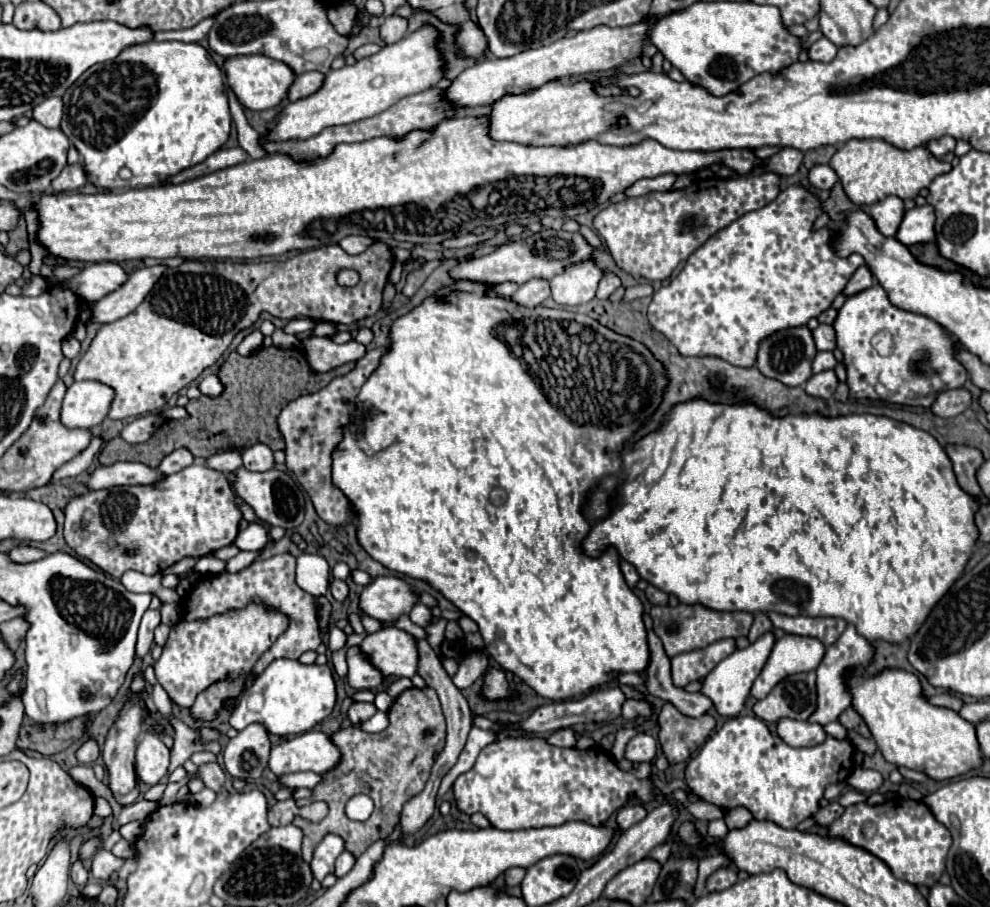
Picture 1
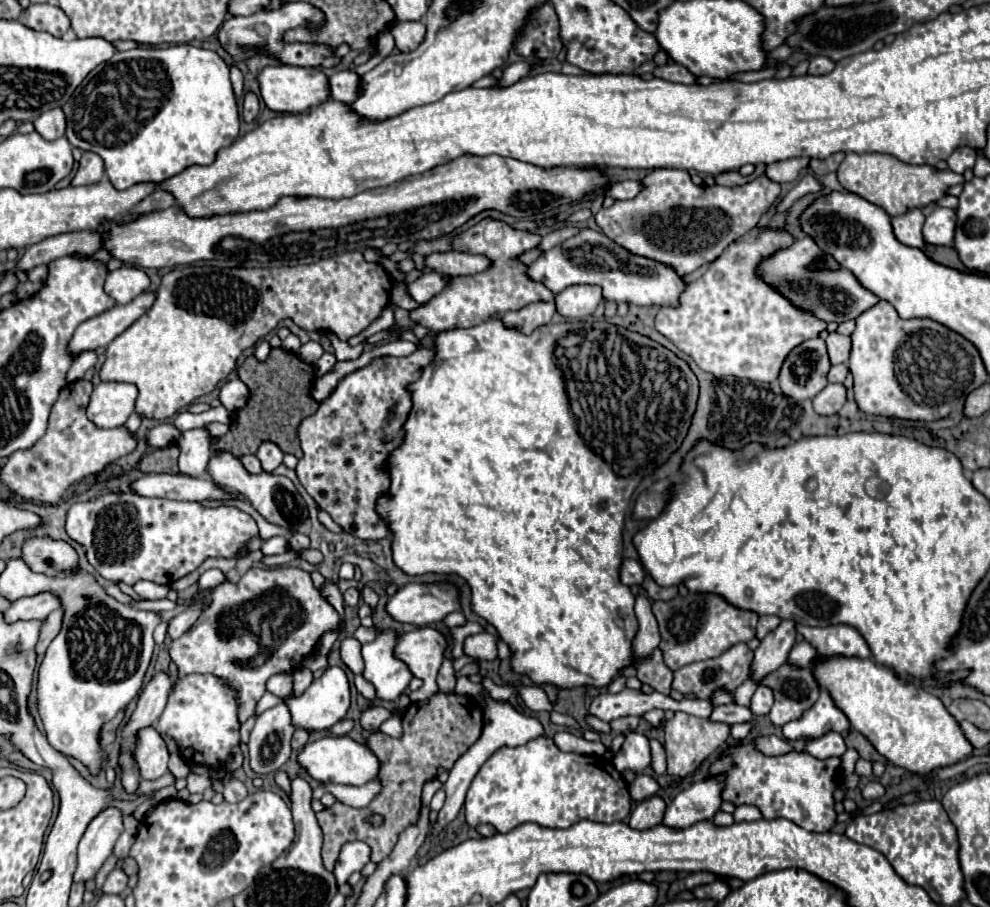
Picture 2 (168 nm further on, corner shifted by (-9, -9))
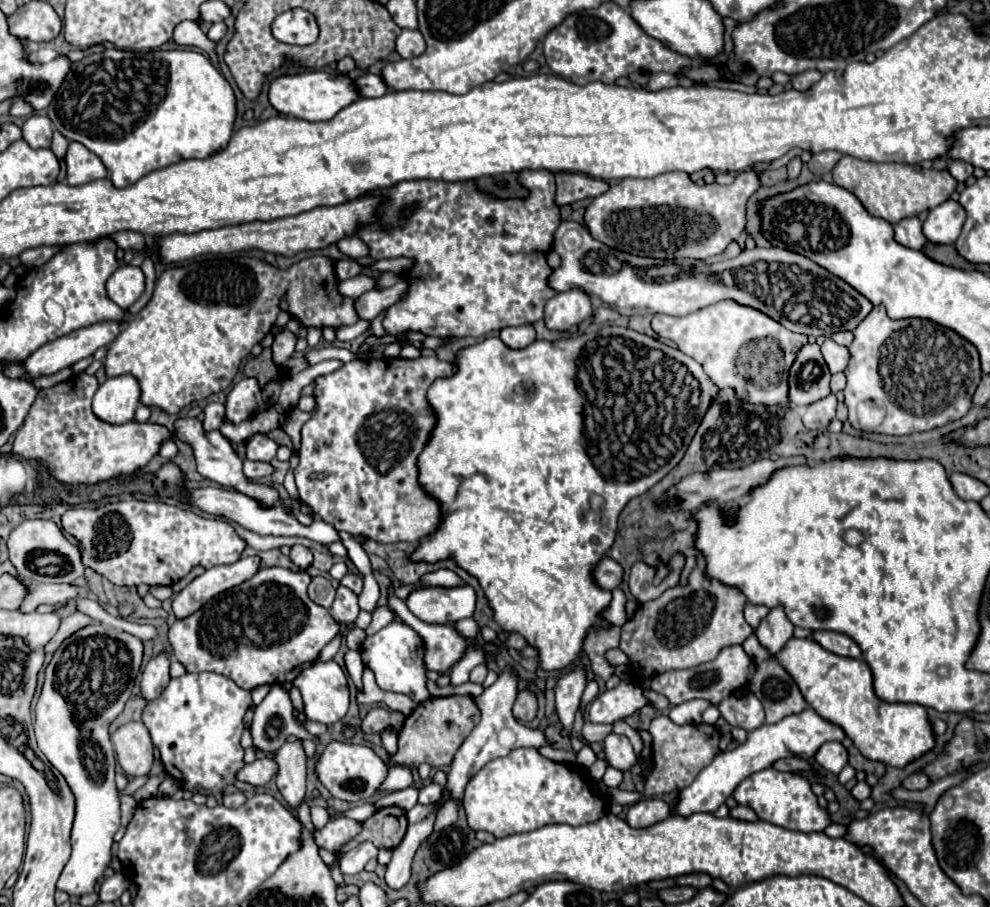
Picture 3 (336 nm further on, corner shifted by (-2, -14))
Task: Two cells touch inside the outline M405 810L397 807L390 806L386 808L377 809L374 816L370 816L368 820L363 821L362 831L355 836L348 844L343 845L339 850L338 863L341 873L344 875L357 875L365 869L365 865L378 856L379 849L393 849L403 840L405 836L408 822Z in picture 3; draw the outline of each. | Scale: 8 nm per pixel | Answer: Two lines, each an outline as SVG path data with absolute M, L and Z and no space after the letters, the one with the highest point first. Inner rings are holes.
M397 806L377 809L374 816L363 821L362 831L358 833L358 836L343 845L339 850L339 855L344 855L344 852L348 852L365 841L377 846L377 849L395 848L401 843L407 831L408 822L405 812Z
M369 841L361 842L355 848L338 856L341 873L344 875L357 875L365 869L365 865L378 856L379 849Z

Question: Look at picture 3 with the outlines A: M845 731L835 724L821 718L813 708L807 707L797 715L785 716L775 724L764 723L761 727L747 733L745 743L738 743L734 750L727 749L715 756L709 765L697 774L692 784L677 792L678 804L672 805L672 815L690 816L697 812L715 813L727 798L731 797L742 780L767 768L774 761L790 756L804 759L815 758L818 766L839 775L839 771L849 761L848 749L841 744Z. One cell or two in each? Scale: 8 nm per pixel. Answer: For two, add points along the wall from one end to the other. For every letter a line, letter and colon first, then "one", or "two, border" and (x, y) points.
A: two, border (840, 741), (826, 741), (815, 752), (814, 757)

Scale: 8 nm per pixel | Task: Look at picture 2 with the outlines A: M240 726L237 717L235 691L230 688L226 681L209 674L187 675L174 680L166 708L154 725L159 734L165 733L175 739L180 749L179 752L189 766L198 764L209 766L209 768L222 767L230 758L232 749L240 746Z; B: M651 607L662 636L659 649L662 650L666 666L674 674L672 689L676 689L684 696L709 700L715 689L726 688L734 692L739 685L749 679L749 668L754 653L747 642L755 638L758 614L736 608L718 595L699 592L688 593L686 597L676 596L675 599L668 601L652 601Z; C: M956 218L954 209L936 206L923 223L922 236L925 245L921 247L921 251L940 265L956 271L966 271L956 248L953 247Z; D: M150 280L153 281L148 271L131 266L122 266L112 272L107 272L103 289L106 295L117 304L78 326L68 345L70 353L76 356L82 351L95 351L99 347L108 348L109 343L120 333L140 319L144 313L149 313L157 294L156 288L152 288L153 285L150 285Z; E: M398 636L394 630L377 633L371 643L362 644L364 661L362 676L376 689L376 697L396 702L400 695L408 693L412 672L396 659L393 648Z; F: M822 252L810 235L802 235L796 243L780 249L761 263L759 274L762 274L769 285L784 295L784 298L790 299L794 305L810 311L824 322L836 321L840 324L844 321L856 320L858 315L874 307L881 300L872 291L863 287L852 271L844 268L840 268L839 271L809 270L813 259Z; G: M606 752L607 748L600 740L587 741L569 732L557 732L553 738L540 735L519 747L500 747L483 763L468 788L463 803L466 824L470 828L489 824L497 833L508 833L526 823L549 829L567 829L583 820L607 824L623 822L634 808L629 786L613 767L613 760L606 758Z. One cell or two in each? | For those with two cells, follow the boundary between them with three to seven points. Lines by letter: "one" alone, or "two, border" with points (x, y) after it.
A: one
B: two, border (746, 643), (738, 642), (718, 656), (689, 662), (673, 672)
C: two, border (925, 244), (939, 245), (952, 246)
D: two, border (152, 288), (144, 290), (128, 302), (117, 304)
E: one
F: one
G: two, border (553, 738), (555, 744), (561, 750), (604, 756)

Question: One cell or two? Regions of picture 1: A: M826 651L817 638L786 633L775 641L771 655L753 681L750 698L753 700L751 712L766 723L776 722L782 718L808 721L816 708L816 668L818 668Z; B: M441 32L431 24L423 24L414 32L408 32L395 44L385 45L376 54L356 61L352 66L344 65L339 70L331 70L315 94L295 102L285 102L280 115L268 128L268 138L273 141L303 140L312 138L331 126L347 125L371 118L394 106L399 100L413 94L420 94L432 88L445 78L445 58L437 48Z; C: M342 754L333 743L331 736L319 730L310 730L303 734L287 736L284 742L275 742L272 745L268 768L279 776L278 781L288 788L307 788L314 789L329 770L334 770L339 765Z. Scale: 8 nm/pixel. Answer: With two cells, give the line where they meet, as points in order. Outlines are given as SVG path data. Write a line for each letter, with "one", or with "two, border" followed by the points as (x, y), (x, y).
A: two, border (815, 671), (810, 669), (786, 675), (764, 697), (753, 702)
B: one
C: two, border (321, 775), (315, 771), (304, 770), (286, 773), (279, 777)

